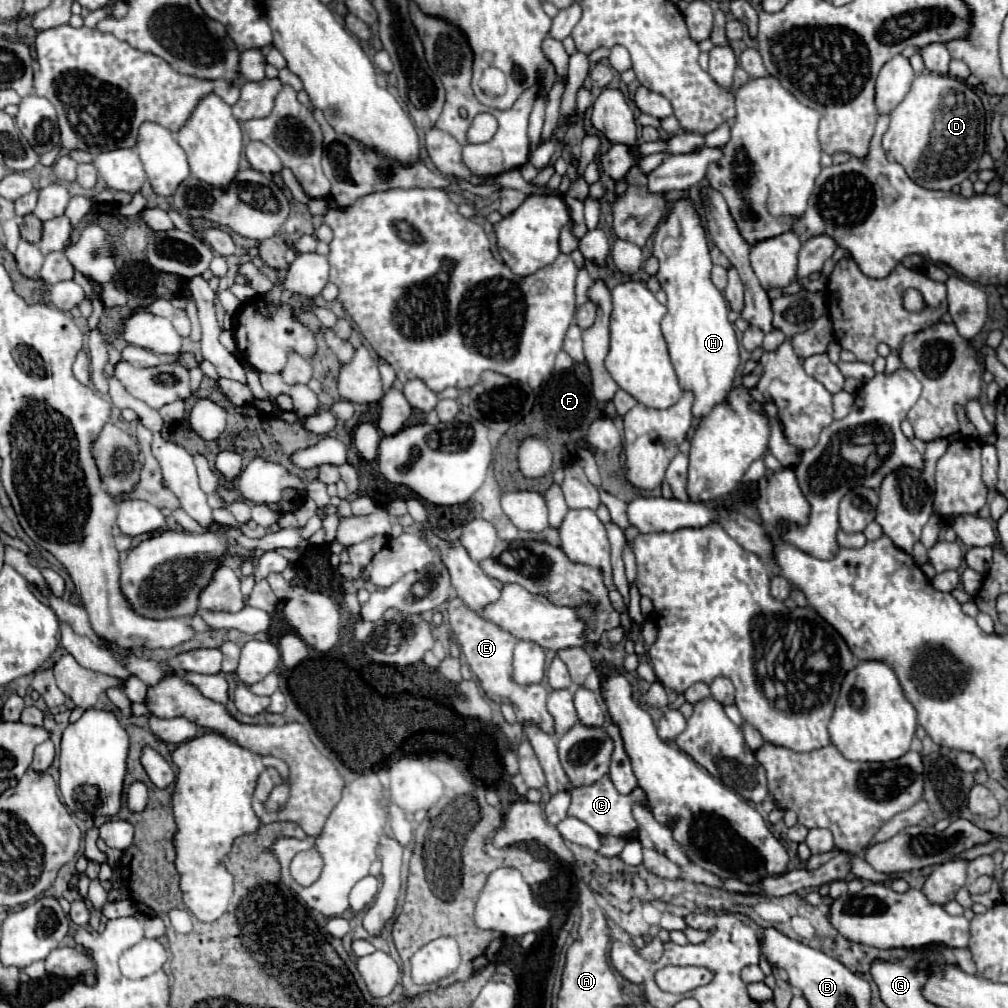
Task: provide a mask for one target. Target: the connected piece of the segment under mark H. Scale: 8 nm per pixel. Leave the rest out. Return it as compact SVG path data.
M674 201L668 217L658 225L654 237L654 257L660 261L656 279L668 295L668 313L662 319L662 333L680 387L694 395L692 415L704 419L718 403L726 403L734 389L740 367L740 347L734 325L728 321L724 295L710 281L710 251L706 231L700 225L694 203Z

